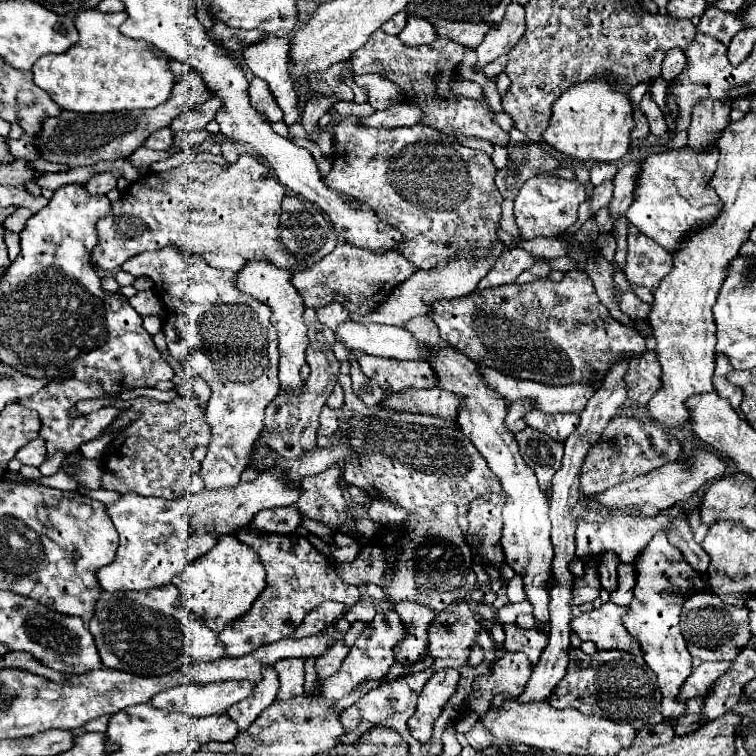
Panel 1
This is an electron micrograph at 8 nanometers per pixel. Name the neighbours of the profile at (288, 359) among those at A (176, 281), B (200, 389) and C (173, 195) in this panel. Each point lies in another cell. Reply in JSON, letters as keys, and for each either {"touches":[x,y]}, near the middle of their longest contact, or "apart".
{"A":{"touches":[270,323]},"B":"apart","C":{"touches":[268,261]}}

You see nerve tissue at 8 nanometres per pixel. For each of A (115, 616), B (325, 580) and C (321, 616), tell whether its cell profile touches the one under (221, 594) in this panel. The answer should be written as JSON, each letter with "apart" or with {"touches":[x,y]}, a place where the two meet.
{"A":{"touches":[192,611]},"B":{"touches":[265,578]},"C":"apart"}

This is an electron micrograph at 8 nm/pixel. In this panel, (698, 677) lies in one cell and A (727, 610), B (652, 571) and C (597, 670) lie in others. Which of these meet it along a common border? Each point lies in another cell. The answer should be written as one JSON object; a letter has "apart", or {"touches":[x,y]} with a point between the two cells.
{"A":{"touches":[717,661]},"B":{"touches":[681,687]},"C":"apart"}

